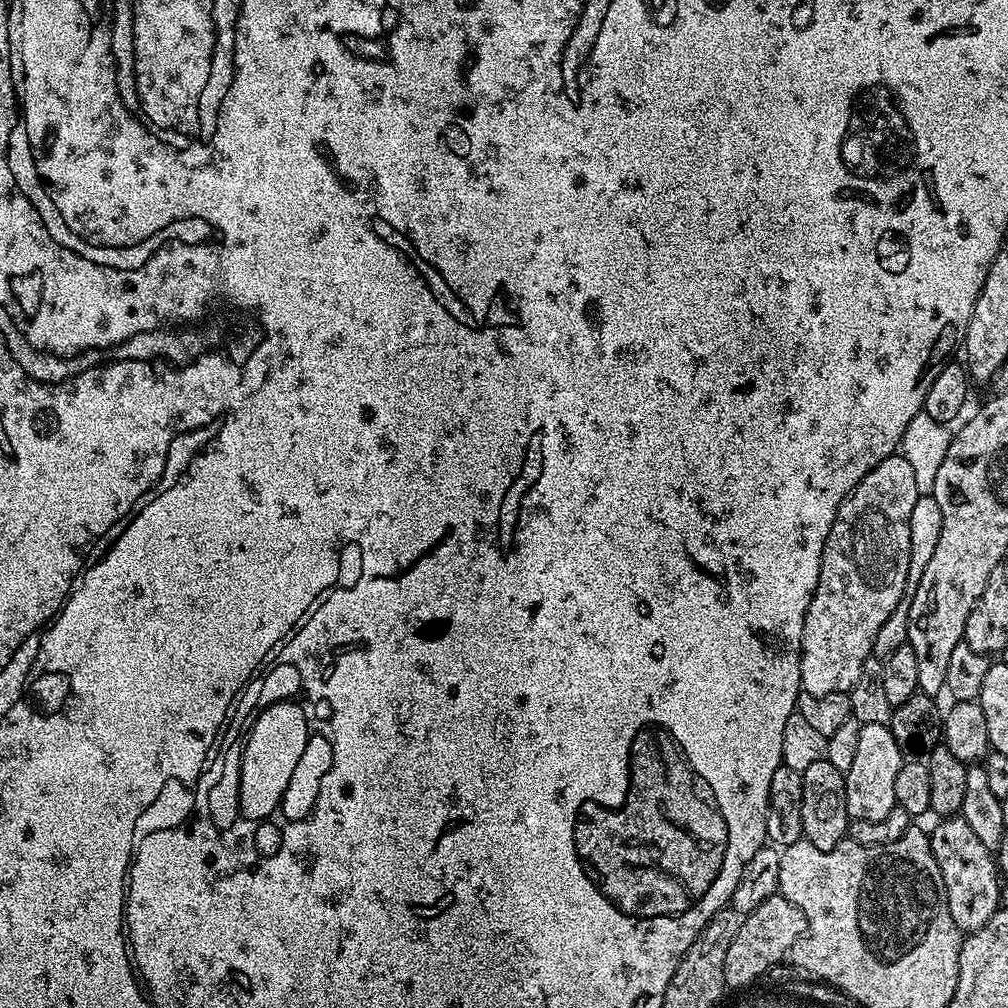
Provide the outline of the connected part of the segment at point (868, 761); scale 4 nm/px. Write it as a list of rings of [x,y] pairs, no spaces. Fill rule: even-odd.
[[[862,724],[858,734],[858,751],[854,753],[854,763],[850,770],[844,773],[846,782],[846,810],[852,820],[865,820],[866,822],[878,822],[894,810],[896,799],[894,798],[894,781],[898,775],[902,763],[902,753],[898,742],[894,742],[894,734],[887,724]]]

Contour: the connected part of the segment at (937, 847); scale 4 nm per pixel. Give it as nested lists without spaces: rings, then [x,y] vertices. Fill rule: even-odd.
[[[959,814],[941,819],[939,823],[936,829],[931,829],[930,839],[932,853],[942,870],[950,918],[954,918],[961,933],[982,930],[996,909],[1001,907],[1002,880],[998,875],[993,849],[982,846],[978,834],[974,834],[973,828]]]

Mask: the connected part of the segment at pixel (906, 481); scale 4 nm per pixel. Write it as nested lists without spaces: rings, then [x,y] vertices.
[[[901,454],[887,456],[840,504],[836,521],[822,554],[818,586],[804,615],[804,633],[800,643],[800,686],[803,691],[821,696],[835,692],[849,693],[858,682],[865,662],[872,656],[874,638],[882,622],[890,618],[894,606],[904,597],[906,574],[910,566],[910,510],[921,496],[913,467]]]

